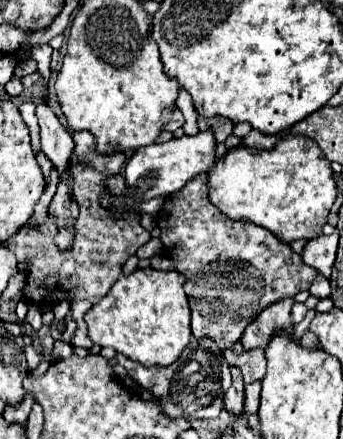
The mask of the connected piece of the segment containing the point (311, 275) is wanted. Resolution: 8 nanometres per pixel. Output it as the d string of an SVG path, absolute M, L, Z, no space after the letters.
M197 174L189 186L171 194L155 222L161 228L159 238L165 256L187 278L183 288L189 298L193 336L215 340L219 350L237 342L261 310L273 302L281 302L281 298L293 298L297 292L309 290L317 276L311 266L303 264L299 254L263 226L231 220L219 212L207 196L207 174Z

